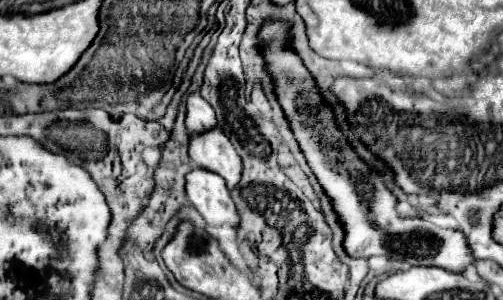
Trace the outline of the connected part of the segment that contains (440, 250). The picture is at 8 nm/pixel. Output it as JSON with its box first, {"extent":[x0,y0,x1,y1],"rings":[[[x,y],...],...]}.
{"extent":[260,22,474,272],"rings":[[[270,22],[270,24],[264,24],[262,30],[260,30],[260,40],[264,44],[264,58],[268,62],[268,70],[272,72],[274,76],[274,82],[276,82],[276,96],[278,96],[278,102],[298,138],[298,144],[302,148],[302,152],[306,154],[306,160],[312,168],[312,172],[316,174],[318,182],[322,184],[322,188],[326,190],[326,194],[332,198],[332,204],[334,204],[334,210],[346,230],[346,238],[344,238],[344,248],[350,256],[356,256],[356,258],[370,258],[370,256],[390,256],[394,260],[414,260],[418,258],[424,266],[440,266],[444,270],[452,270],[452,272],[464,272],[464,268],[468,264],[474,262],[474,258],[470,256],[470,250],[466,248],[466,240],[464,240],[464,234],[458,232],[458,230],[444,230],[444,228],[438,228],[434,224],[430,224],[428,220],[422,220],[422,218],[398,218],[396,216],[396,198],[390,194],[390,190],[384,186],[382,178],[380,178],[380,172],[374,172],[374,170],[368,170],[364,164],[360,164],[354,156],[354,152],[348,148],[346,144],[346,138],[340,134],[334,118],[332,118],[332,108],[324,104],[322,96],[316,94],[314,90],[314,80],[312,76],[308,74],[308,70],[302,66],[300,58],[288,48],[288,38],[286,38],[286,26],[278,24],[278,22]]]}

